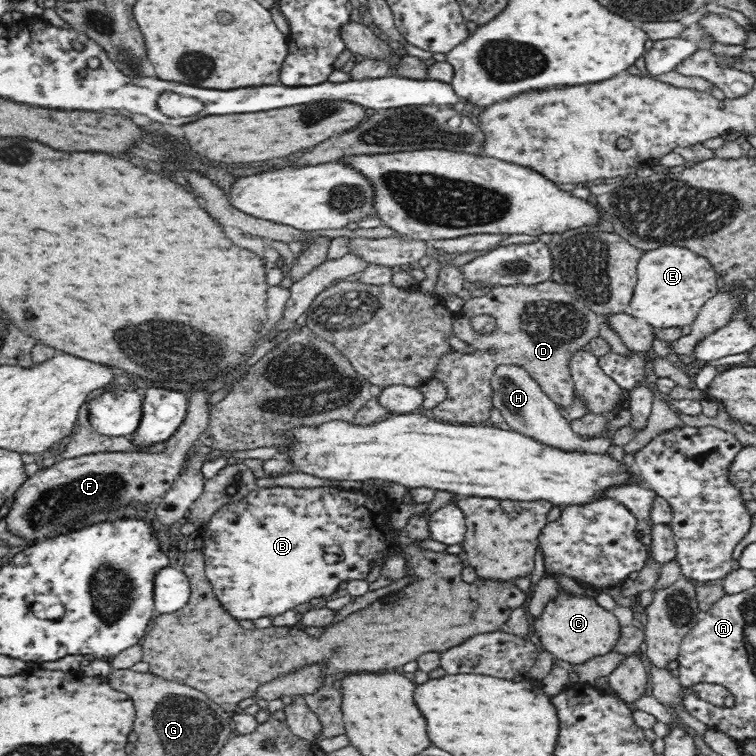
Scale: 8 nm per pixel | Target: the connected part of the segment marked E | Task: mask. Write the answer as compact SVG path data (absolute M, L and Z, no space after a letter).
M666 245L643 251L637 264L636 287L626 313L643 319L653 328L690 326L705 302L719 292L716 276L711 262L693 250Z

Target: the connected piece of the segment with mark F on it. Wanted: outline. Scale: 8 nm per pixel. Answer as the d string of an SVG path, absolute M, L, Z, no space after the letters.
M197 389L192 392L186 416L174 434L164 441L165 448L162 452L156 454L144 451L92 453L56 461L50 467L38 469L18 487L16 494L14 494L14 502L10 506L10 512L4 518L10 536L38 544L42 540L50 540L80 531L82 528L86 529L84 518L90 518L94 514L100 514L100 512L110 514L110 512L126 510L128 506L144 506L144 504L152 502L154 498L160 499L160 496L171 489L172 483L183 469L189 448L208 426L210 396L212 396L212 391L208 389Z

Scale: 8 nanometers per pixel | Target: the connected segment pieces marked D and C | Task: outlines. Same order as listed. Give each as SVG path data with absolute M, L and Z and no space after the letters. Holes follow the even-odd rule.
M553 279L544 280L539 282L538 284L533 285L517 285L517 286L492 286L488 289L488 294L484 294L480 296L480 298L468 298L465 300L465 303L459 313L455 314L455 319L452 323L452 332L453 335L458 338L458 340L462 340L466 346L470 346L472 348L472 352L460 352L458 350L450 349L448 352L445 352L444 355L438 357L438 362L436 366L433 368L433 379L437 380L444 388L446 389L446 398L441 400L432 410L432 416L438 421L446 421L447 423L464 423L466 425L478 425L478 422L486 422L490 418L490 412L492 409L492 398L493 398L493 390L492 385L492 376L494 376L494 370L498 368L498 366L510 366L513 364L514 366L519 366L523 368L528 374L530 378L534 379L534 382L538 383L539 389L558 407L562 406L572 406L573 398L573 380L570 372L570 360L572 360L572 356L576 354L576 352L580 352L580 350L585 350L590 344L590 340L594 340L594 338L600 335L600 324L599 319L600 316L595 313L593 310L590 310L590 307L586 306L582 301L578 301L574 298L570 293L566 290L566 287L562 283L554 282ZM480 315L488 315L494 318L495 325L494 328L488 333L484 331L476 331L474 327L472 327L472 318L474 316Z
M560 585L556 596L546 602L540 615L532 616L532 630L546 651L565 665L573 665L586 662L596 655L609 653L620 638L621 627L613 611L607 611L598 605L596 597L589 597L584 593L572 595Z

